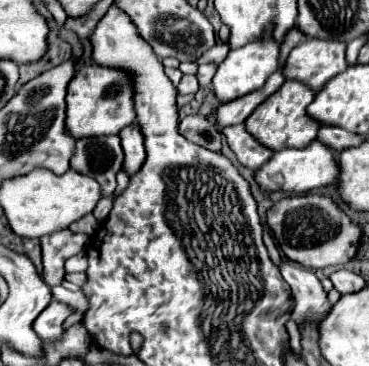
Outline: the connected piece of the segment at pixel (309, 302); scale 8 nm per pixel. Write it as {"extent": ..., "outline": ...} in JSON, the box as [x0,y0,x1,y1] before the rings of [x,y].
{"extent":[280,262,332,322],"outline":[[[282,262],[280,274],[292,290],[292,298],[294,298],[292,320],[294,322],[302,322],[302,320],[318,322],[318,318],[322,318],[326,308],[330,308],[332,304],[328,302],[326,292],[320,280],[316,278],[316,274],[292,262]]]}

